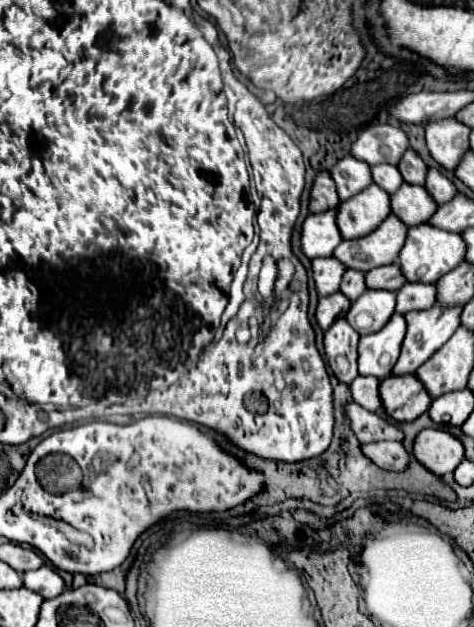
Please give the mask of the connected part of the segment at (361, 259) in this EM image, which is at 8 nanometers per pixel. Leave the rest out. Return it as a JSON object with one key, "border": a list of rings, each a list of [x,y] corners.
{"border":[[[388,215],[382,225],[370,235],[352,241],[342,241],[334,249],[334,257],[340,259],[348,269],[358,269],[366,273],[374,267],[396,263],[398,253],[406,241],[406,233],[406,225],[402,225],[398,217]]]}

